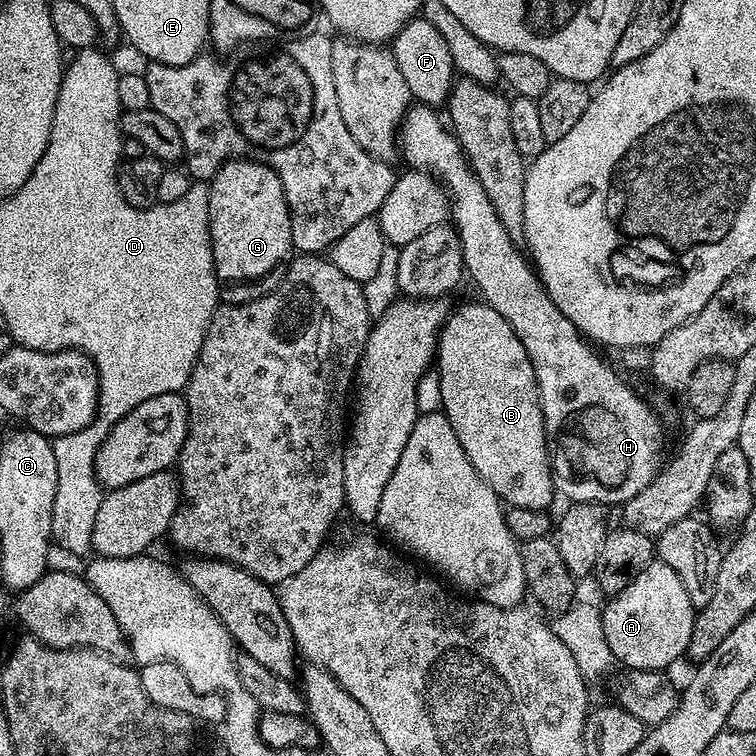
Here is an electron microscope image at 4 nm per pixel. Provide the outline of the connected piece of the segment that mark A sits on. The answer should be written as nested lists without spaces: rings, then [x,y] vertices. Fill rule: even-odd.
[[[653,559],[651,564],[646,565],[638,575],[632,579],[630,586],[626,586],[626,590],[622,590],[616,596],[611,597],[607,601],[608,605],[603,605],[602,615],[604,617],[604,629],[606,630],[606,642],[612,651],[613,661],[624,663],[625,669],[631,670],[637,668],[643,672],[659,672],[661,670],[671,669],[671,664],[675,662],[679,656],[683,657],[688,650],[690,642],[690,630],[694,630],[694,622],[696,621],[697,609],[693,608],[690,597],[686,594],[686,586],[682,586],[682,578],[678,578],[678,574],[674,574],[674,570],[670,570],[670,566],[666,566],[660,559]]]

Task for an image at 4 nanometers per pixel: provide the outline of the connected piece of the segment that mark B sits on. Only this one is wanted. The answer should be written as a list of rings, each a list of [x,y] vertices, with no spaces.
[[[475,303],[464,304],[457,312],[456,309],[449,311],[448,320],[440,332],[440,340],[436,344],[434,357],[435,371],[440,371],[441,405],[439,404],[439,407],[442,409],[444,417],[450,422],[450,426],[454,426],[454,434],[458,434],[458,442],[462,442],[462,450],[466,450],[466,458],[470,458],[476,473],[496,491],[496,495],[505,505],[514,508],[529,508],[530,510],[547,509],[552,496],[554,497],[554,489],[552,487],[552,471],[548,465],[548,447],[546,446],[544,419],[542,418],[542,406],[540,405],[534,366],[526,354],[526,346],[522,346],[522,342],[518,342],[518,334],[514,334],[514,330],[510,330],[510,322],[506,322],[506,318],[502,318],[502,314],[498,314],[498,310],[494,310],[489,304]]]

